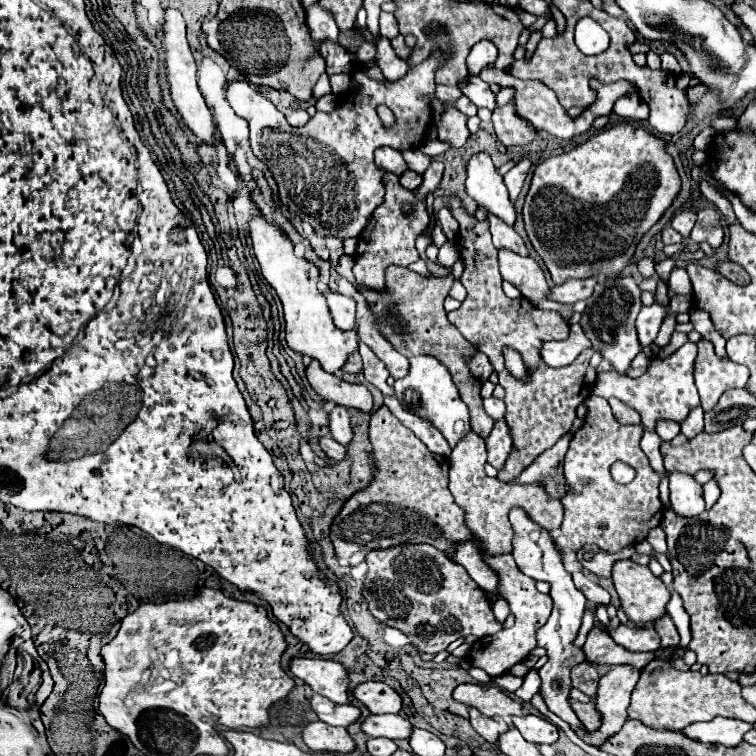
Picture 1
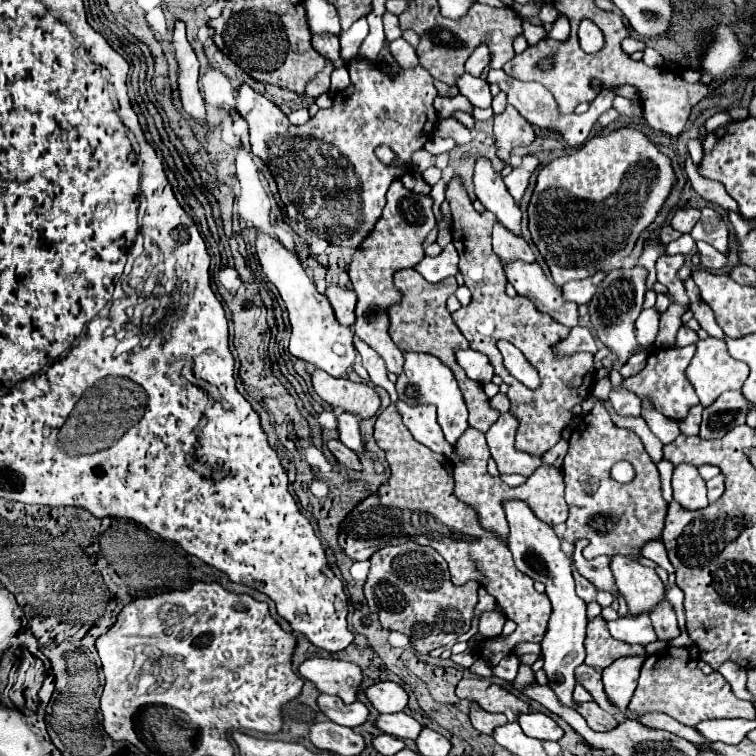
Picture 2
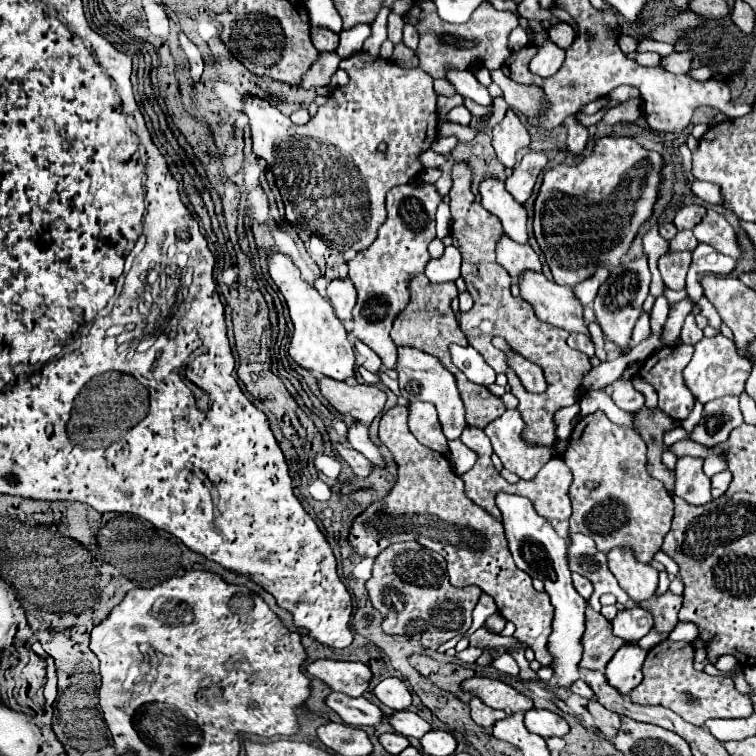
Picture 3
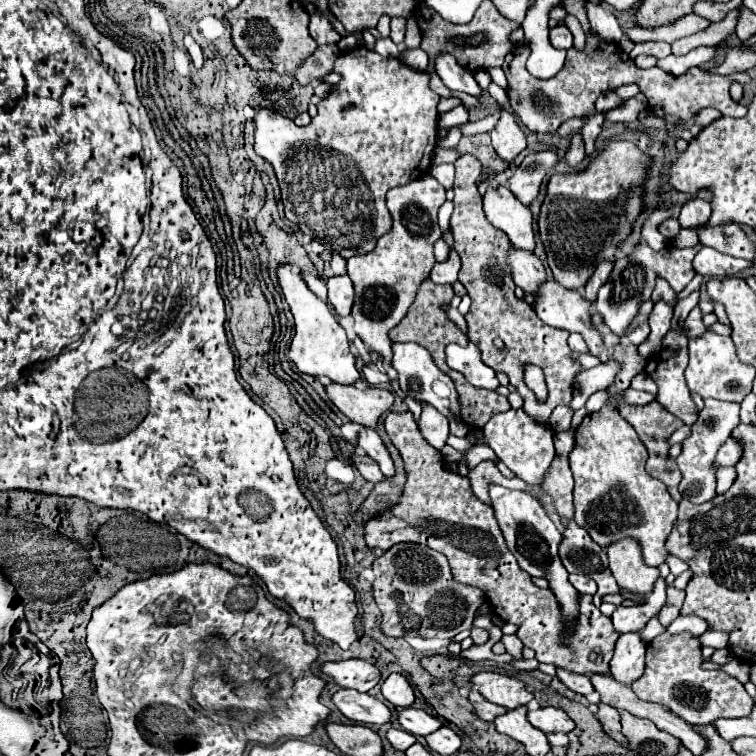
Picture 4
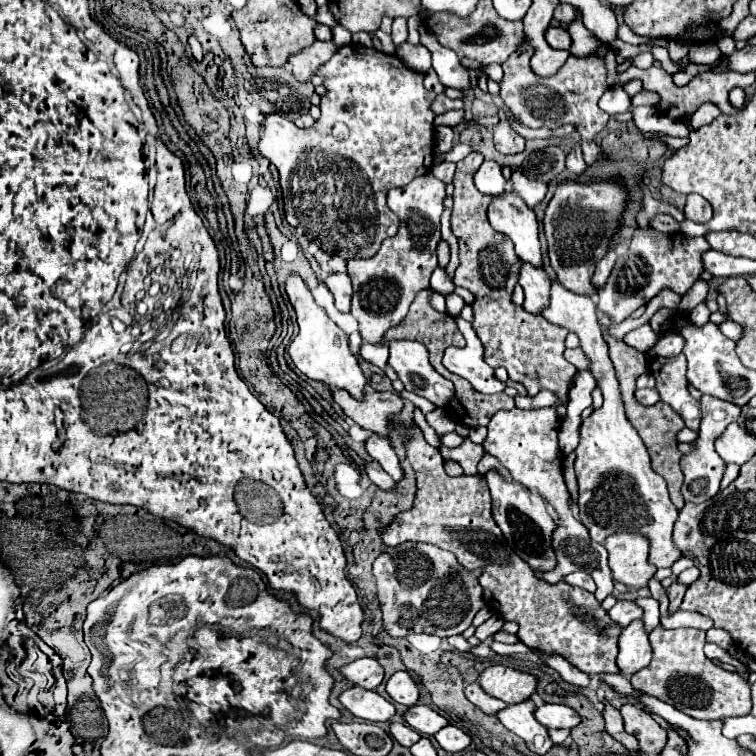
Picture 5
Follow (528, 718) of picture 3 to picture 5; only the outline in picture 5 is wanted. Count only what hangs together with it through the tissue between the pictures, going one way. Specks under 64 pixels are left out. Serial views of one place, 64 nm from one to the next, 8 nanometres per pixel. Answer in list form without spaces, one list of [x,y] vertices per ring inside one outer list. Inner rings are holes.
[[[542,704],[534,714],[550,730],[552,728],[572,730],[574,726],[578,726],[582,722],[578,712],[574,708],[570,708],[570,706],[566,706],[566,704]]]

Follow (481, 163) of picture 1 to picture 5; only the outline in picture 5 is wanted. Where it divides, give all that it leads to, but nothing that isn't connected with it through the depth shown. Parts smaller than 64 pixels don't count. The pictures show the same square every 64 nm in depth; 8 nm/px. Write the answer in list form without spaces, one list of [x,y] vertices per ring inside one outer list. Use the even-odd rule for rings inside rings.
[[[500,194],[488,208],[488,220],[494,230],[506,234],[516,244],[516,254],[520,260],[544,268],[540,240],[538,240],[538,220],[532,208],[514,194]]]

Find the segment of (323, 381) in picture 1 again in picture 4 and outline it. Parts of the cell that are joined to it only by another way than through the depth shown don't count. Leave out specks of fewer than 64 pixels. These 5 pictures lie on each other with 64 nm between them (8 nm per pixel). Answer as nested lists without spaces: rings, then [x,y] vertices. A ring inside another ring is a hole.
[[[332,382],[326,386],[326,392],[342,414],[346,414],[352,422],[366,428],[376,428],[380,416],[390,412],[394,404],[394,394],[390,390],[374,386],[356,388]]]

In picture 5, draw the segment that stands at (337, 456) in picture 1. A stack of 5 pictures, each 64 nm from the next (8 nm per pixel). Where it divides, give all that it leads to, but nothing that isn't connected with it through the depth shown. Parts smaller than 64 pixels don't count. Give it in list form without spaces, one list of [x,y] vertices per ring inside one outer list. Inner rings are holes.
[[[374,460],[372,462],[366,462],[366,468],[364,472],[370,476],[370,480],[380,488],[380,490],[394,490],[396,488],[396,482],[390,474],[386,474]]]

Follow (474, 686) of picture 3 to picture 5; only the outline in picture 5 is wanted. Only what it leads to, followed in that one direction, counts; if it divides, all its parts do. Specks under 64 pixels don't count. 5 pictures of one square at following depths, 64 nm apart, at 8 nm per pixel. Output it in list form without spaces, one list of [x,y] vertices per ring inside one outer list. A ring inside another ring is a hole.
[[[500,664],[486,668],[480,674],[478,682],[480,682],[480,686],[484,686],[484,690],[488,694],[504,700],[506,704],[516,704],[516,702],[528,700],[538,686],[538,682],[532,674],[516,670],[512,666],[500,666]]]

